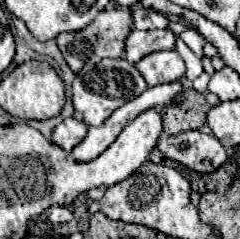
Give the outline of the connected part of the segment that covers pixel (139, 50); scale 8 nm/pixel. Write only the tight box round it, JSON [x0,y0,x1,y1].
[125,29,175,63]

